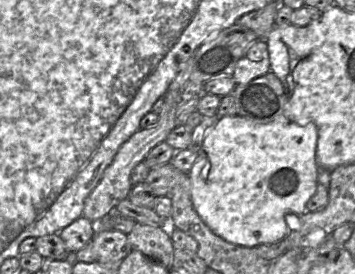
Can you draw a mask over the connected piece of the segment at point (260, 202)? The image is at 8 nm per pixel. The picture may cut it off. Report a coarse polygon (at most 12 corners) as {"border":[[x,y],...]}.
{"border":[[221,118],[189,172],[216,235],[284,239],[319,183],[316,125]]}

